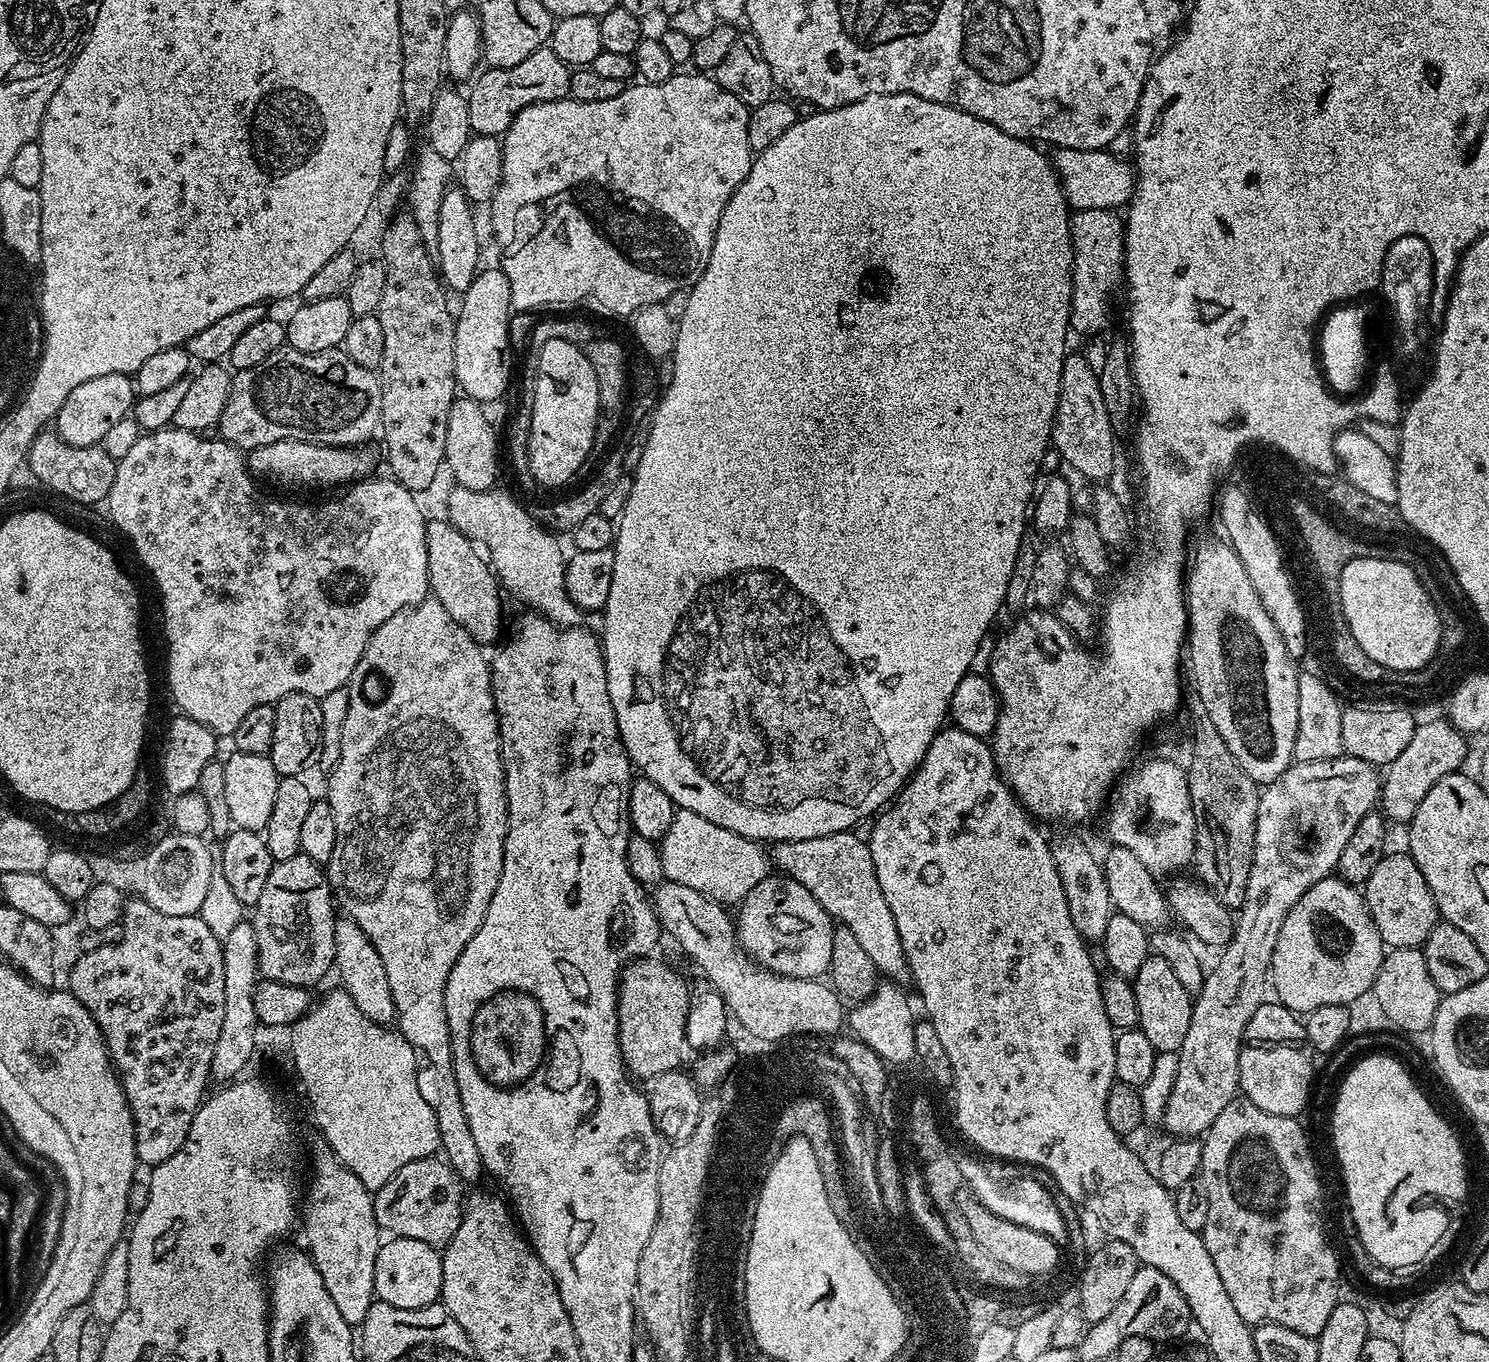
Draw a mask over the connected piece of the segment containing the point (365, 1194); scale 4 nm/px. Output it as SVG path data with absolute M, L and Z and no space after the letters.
M324 1150L324 1153L316 1160L316 1177L312 1180L312 1185L308 1188L308 1197L303 1197L302 1200L302 1224L304 1220L304 1236L308 1239L306 1243L306 1251L312 1260L318 1266L318 1274L322 1274L322 1282L326 1282L326 1290L330 1293L330 1298L334 1298L334 1303L338 1305L338 1310L342 1314L342 1318L346 1318L346 1322L353 1326L359 1326L363 1324L366 1318L366 1312L370 1310L372 1301L376 1295L374 1290L374 1262L378 1258L378 1250L382 1243L382 1229L378 1222L375 1220L375 1206L373 1204L373 1193L369 1192L366 1187L357 1176L350 1171L349 1168L345 1168L331 1151Z

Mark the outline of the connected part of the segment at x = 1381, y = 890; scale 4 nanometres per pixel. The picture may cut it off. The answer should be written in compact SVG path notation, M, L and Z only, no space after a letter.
M1389 851L1374 866L1370 878L1362 885L1364 901L1378 926L1378 934L1388 948L1419 948L1426 942L1430 930L1438 923L1436 903L1422 878L1422 870L1407 851Z

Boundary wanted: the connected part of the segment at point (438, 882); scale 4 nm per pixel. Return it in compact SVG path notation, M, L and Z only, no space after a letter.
M434 598L423 600L423 602L417 604L415 608L402 610L398 614L394 614L394 618L386 618L386 622L382 622L382 626L378 626L378 630L370 638L370 642L366 646L366 650L362 654L358 666L354 666L354 674L350 677L346 685L348 690L348 702L344 709L346 722L342 722L340 757L336 764L331 765L330 772L332 772L332 777L328 780L328 793L326 793L328 805L334 810L334 822L338 826L338 838L334 842L334 854L326 866L328 882L332 885L332 891L342 912L342 907L344 907L343 915L347 917L347 919L353 920L362 928L363 934L366 934L366 938L369 939L370 943L373 944L374 949L377 950L379 957L382 958L382 963L386 968L386 975L389 978L390 990L393 991L393 1000L396 1003L396 1017L394 1024L400 1035L406 1038L406 1042L410 1042L410 1046L416 1051L416 1055L420 1059L419 1063L416 1065L418 1090L422 1094L422 1098L426 1098L426 1102L430 1105L430 1110L434 1110L434 1118L438 1118L438 1134L440 1135L440 1148L442 1149L443 1159L448 1161L448 1165L457 1172L461 1181L468 1186L478 1183L480 1175L485 1175L486 1169L482 1162L482 1158L478 1154L478 1146L474 1143L474 1134L470 1134L470 1122L466 1122L466 1110L462 1110L462 1098L460 1097L460 1091L458 1090L456 1071L452 1065L452 1031L450 1030L448 1019L446 1018L446 982L450 978L450 972L454 970L454 966L458 962L462 950L466 950L470 938L474 938L474 934L478 934L478 926L482 926L482 918L486 918L486 910L490 910L490 898L494 898L494 890L498 890L498 878L504 869L504 839L508 833L508 799L506 798L506 782L504 781L504 763L500 757L500 717L496 714L496 703L494 702L494 694L492 693L492 669L490 667L490 660L486 655L486 652L484 656L484 652L485 649L477 644L476 639L466 630L462 630L462 626L458 626L458 622L454 622L454 618L450 618L450 613L447 612L446 606L442 606L442 602L438 602Z

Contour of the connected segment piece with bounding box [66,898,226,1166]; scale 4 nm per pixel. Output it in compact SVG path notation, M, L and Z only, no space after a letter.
M143 898L129 899L124 905L123 924L125 926L125 938L122 942L112 947L101 946L93 952L84 952L81 960L72 968L68 976L67 991L72 993L86 1010L98 1022L98 1026L104 1035L104 1041L108 1044L108 1054L116 1069L120 1084L128 1099L128 1105L132 1110L132 1117L136 1123L136 1156L141 1165L155 1166L166 1162L186 1142L190 1134L190 1126L194 1122L194 1114L200 1109L209 1091L210 1077L212 1075L212 1063L214 1062L214 1048L218 1046L218 1036L222 1034L222 1014L226 1014L226 974L224 973L224 945L214 934L210 934L210 926L199 918L170 917L168 914L159 913Z

